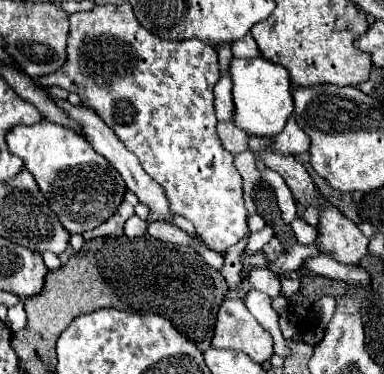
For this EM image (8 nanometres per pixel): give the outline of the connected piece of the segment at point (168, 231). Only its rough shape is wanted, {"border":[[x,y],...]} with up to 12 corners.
{"border":[[149,223],[147,235],[173,245],[189,245],[191,237],[169,223]]}

